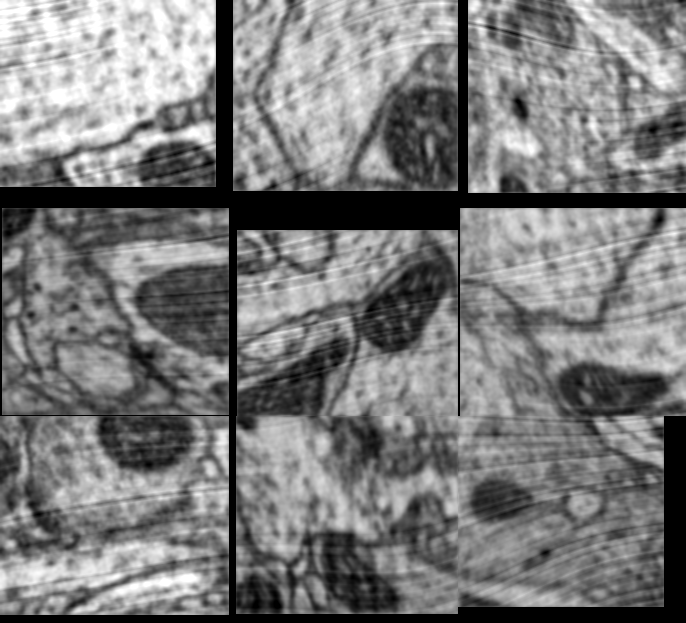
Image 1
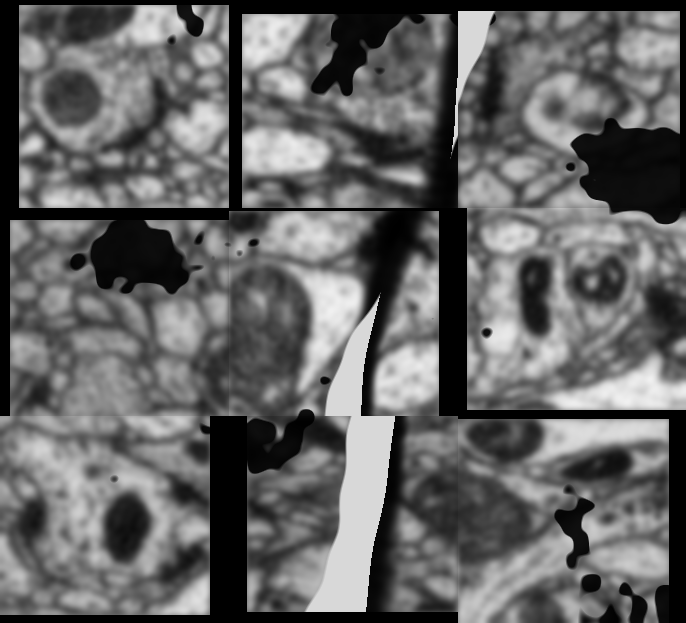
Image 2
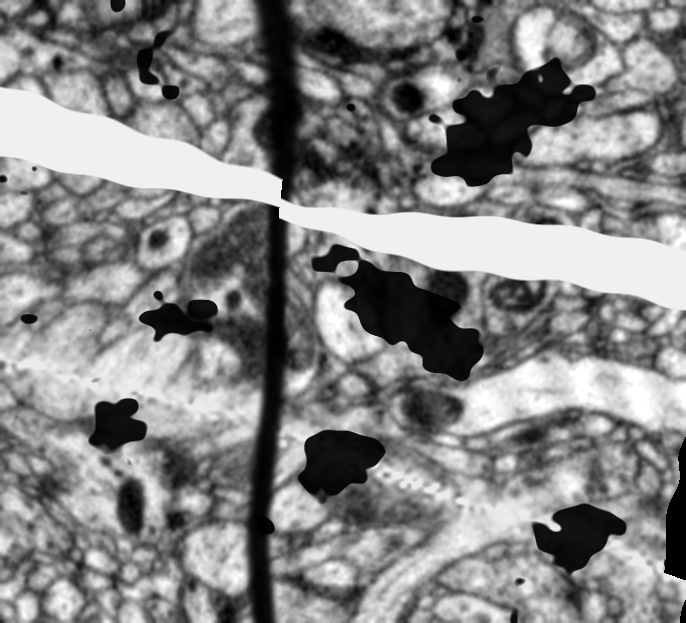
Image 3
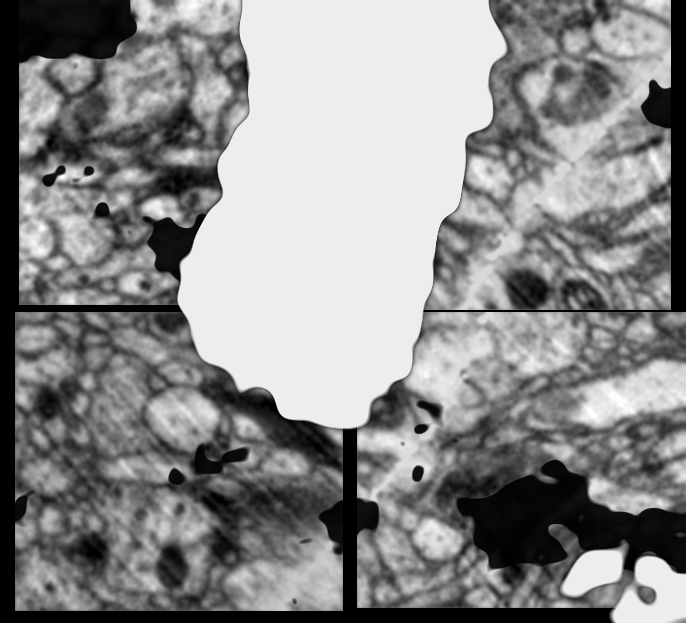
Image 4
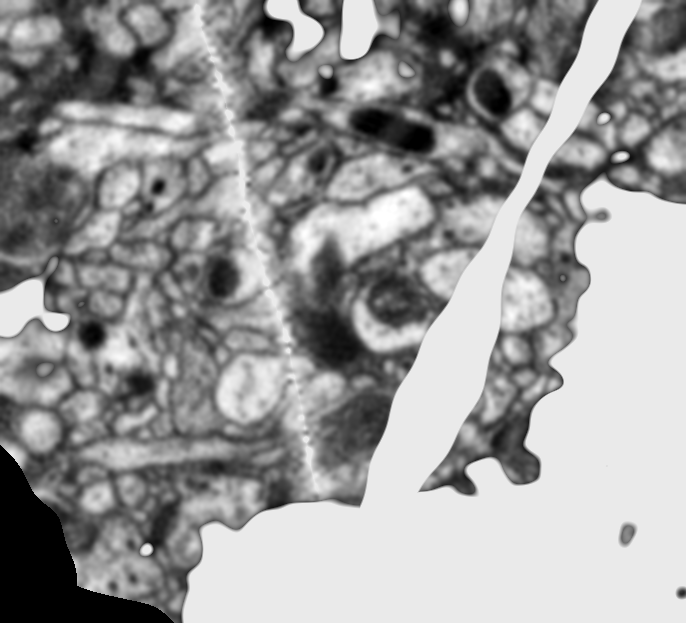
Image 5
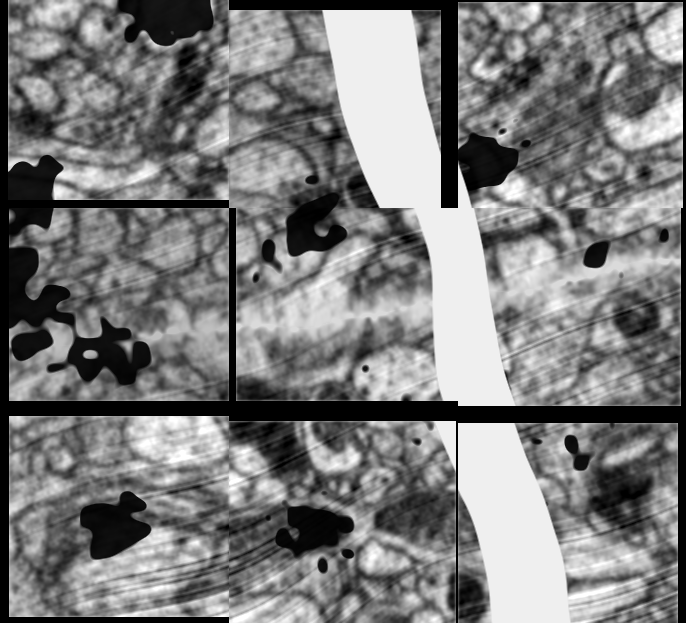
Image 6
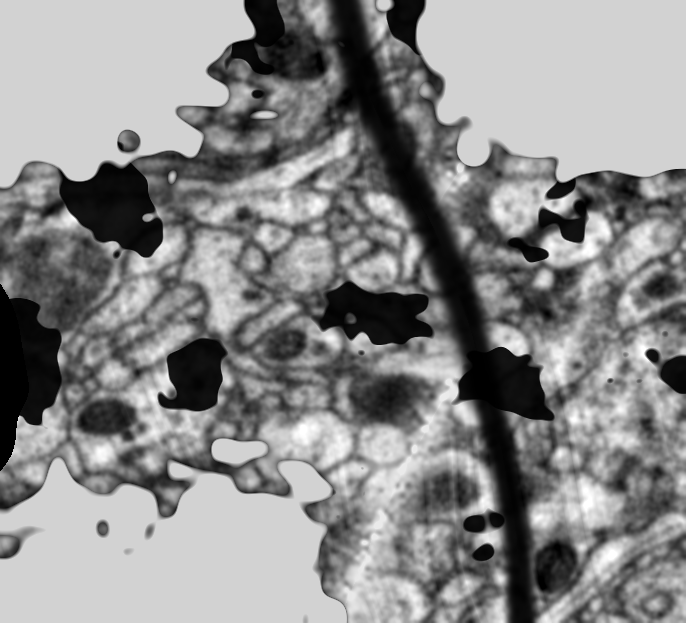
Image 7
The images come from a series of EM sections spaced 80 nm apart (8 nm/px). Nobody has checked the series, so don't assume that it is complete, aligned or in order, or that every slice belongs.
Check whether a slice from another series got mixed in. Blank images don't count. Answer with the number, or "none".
1

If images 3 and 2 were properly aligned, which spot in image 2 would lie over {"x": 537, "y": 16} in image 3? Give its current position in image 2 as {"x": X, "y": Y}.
{"x": 563, "y": 82}

